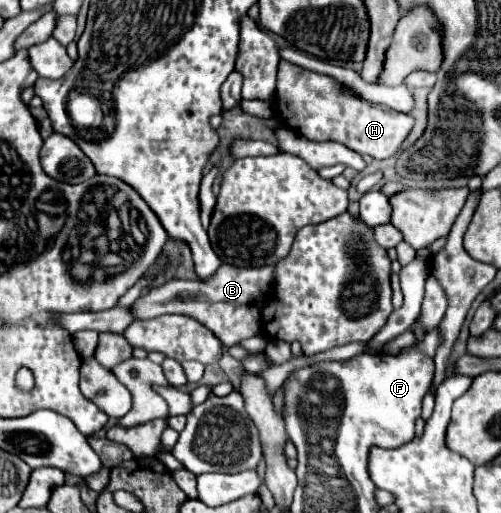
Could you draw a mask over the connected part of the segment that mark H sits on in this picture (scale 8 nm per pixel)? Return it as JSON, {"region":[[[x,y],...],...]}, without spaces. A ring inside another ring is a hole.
{"region":[[[281,61],[277,67],[275,99],[285,107],[277,109],[281,123],[289,125],[295,133],[301,133],[309,141],[339,141],[359,155],[371,155],[373,159],[391,157],[413,127],[413,117],[407,113],[355,97],[335,79],[301,69],[289,61]]]}

